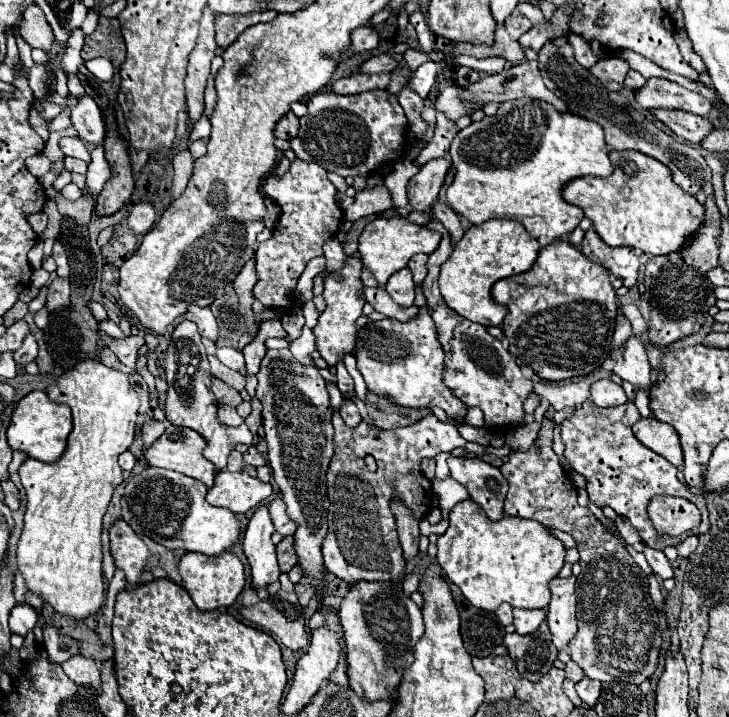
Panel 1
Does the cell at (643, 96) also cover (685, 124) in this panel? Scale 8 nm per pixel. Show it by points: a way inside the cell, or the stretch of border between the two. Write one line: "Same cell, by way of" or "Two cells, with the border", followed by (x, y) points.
Two cells, with the border (649, 110), (658, 108), (683, 110), (690, 111), (692, 114), (697, 114), (703, 116), (704, 118), (711, 117)

